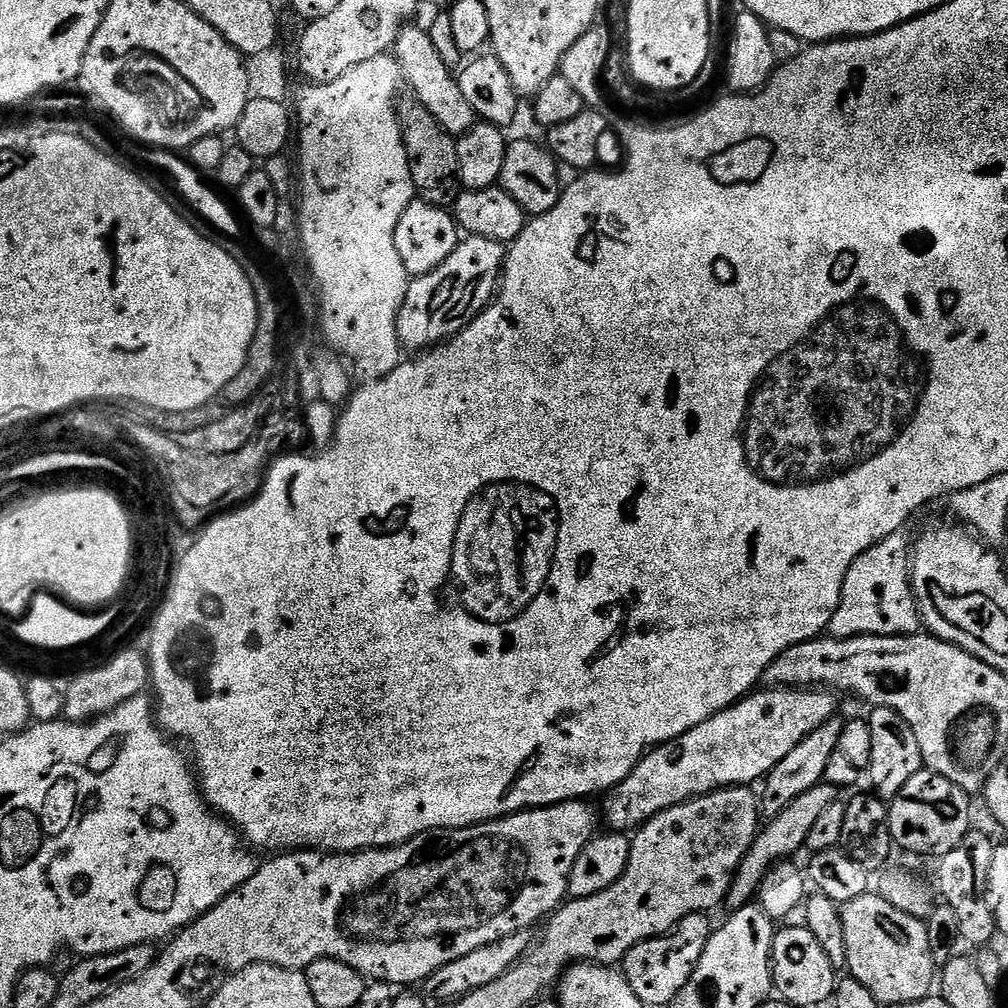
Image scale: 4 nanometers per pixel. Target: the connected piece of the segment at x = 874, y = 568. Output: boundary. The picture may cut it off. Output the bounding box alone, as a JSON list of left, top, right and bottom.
[830,531,922,639]

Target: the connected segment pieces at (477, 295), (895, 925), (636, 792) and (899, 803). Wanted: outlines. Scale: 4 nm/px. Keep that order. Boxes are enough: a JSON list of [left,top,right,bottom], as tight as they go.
[[396,236,505,350],[840,894,938,1006],[602,687,837,834],[888,770,973,858]]

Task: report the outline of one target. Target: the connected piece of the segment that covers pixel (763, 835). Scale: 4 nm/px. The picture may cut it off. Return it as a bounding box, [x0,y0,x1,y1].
[727,782,838,910]

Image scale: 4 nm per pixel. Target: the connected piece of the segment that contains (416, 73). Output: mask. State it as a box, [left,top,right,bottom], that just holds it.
[394,26,478,138]

